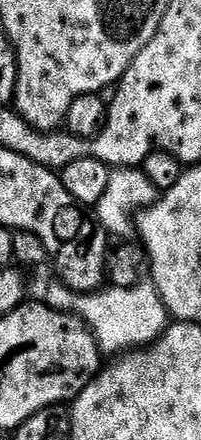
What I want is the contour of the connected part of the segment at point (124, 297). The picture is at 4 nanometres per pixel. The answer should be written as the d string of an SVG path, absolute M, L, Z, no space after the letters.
M53 280L43 301L52 310L66 310L83 320L92 329L92 335L101 351L108 356L120 356L125 352L152 345L170 325L170 315L160 299L160 293L151 281L145 280L134 288L101 288L90 294L77 294L59 280Z

